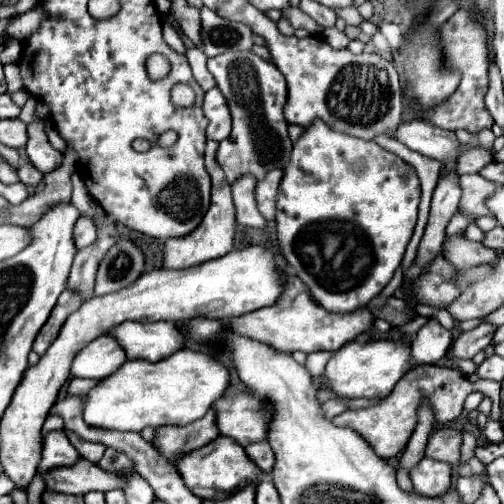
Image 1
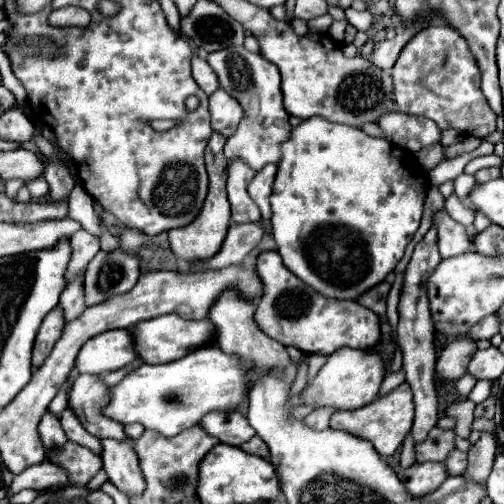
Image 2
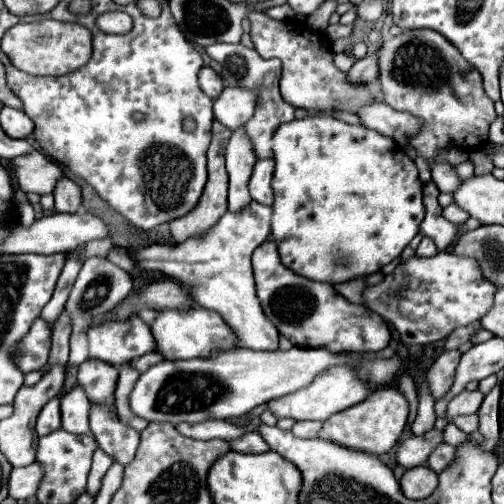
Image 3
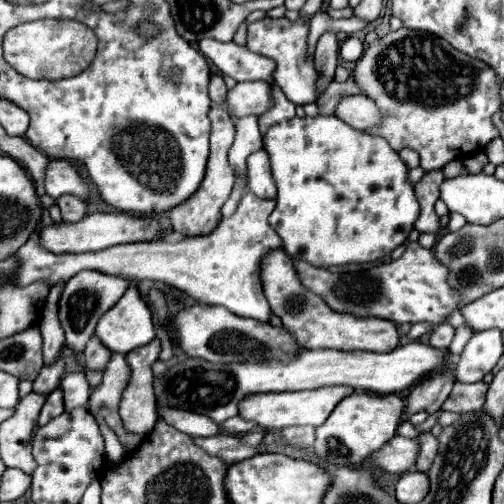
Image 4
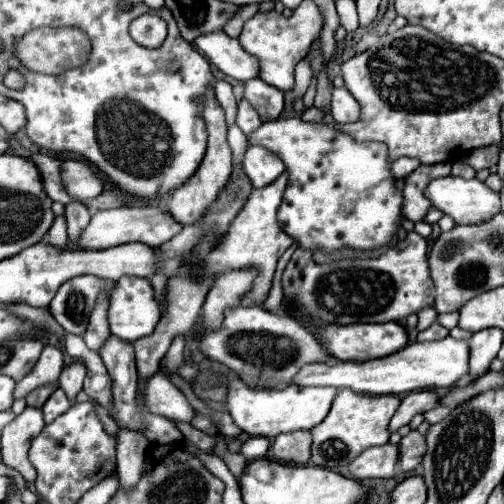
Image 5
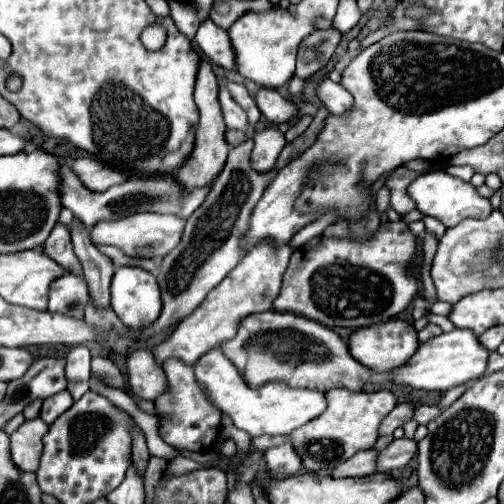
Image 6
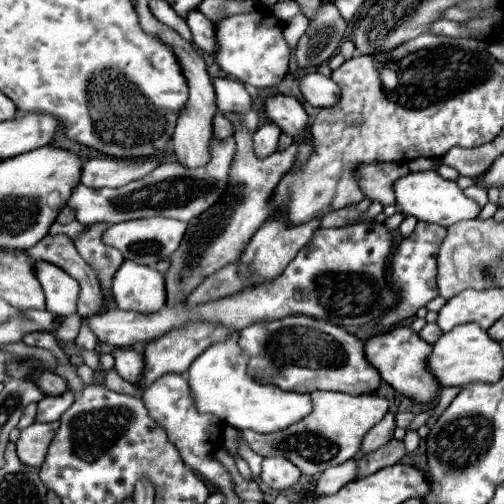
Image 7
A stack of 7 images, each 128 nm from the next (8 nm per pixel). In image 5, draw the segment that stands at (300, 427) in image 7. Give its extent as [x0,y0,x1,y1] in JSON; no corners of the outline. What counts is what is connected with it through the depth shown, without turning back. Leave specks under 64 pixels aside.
[310,388,400,470]

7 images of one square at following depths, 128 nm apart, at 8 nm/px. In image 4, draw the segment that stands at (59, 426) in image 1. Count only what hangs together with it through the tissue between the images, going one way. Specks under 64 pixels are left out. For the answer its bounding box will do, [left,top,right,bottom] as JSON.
[58,270,130,352]

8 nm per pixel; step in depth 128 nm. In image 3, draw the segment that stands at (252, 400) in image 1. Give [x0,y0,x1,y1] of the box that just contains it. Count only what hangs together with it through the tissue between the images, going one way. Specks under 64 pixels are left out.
[176,420,246,440]

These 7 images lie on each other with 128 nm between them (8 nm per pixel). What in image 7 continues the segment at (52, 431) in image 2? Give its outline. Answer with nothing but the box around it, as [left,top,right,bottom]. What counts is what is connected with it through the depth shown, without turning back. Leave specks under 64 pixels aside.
[36,390,74,422]

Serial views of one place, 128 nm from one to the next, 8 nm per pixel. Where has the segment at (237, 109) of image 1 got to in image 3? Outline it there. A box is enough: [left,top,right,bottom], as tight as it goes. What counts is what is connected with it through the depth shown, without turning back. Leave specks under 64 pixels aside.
[206,44,294,158]

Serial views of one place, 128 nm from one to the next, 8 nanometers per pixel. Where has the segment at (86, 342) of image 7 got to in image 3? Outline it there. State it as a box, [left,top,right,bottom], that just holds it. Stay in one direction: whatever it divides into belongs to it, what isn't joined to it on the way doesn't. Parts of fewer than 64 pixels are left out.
[62,384,90,434]

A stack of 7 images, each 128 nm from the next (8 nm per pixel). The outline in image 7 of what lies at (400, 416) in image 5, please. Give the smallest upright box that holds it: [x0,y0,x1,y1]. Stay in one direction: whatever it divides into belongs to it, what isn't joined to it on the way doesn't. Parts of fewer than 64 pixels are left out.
[360,412,396,454]

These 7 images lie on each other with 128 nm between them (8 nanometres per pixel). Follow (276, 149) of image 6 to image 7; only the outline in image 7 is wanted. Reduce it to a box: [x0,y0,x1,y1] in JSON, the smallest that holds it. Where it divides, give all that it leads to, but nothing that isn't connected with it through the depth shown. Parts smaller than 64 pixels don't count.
[252,122,280,158]

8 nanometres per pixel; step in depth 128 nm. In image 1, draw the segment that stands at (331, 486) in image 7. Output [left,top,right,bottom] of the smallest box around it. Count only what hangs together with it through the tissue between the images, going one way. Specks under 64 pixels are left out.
[424,426,462,466]

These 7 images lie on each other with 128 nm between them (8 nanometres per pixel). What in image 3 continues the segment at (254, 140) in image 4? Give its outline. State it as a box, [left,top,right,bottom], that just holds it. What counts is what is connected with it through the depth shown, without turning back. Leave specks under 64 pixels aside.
[226,126,256,212]

